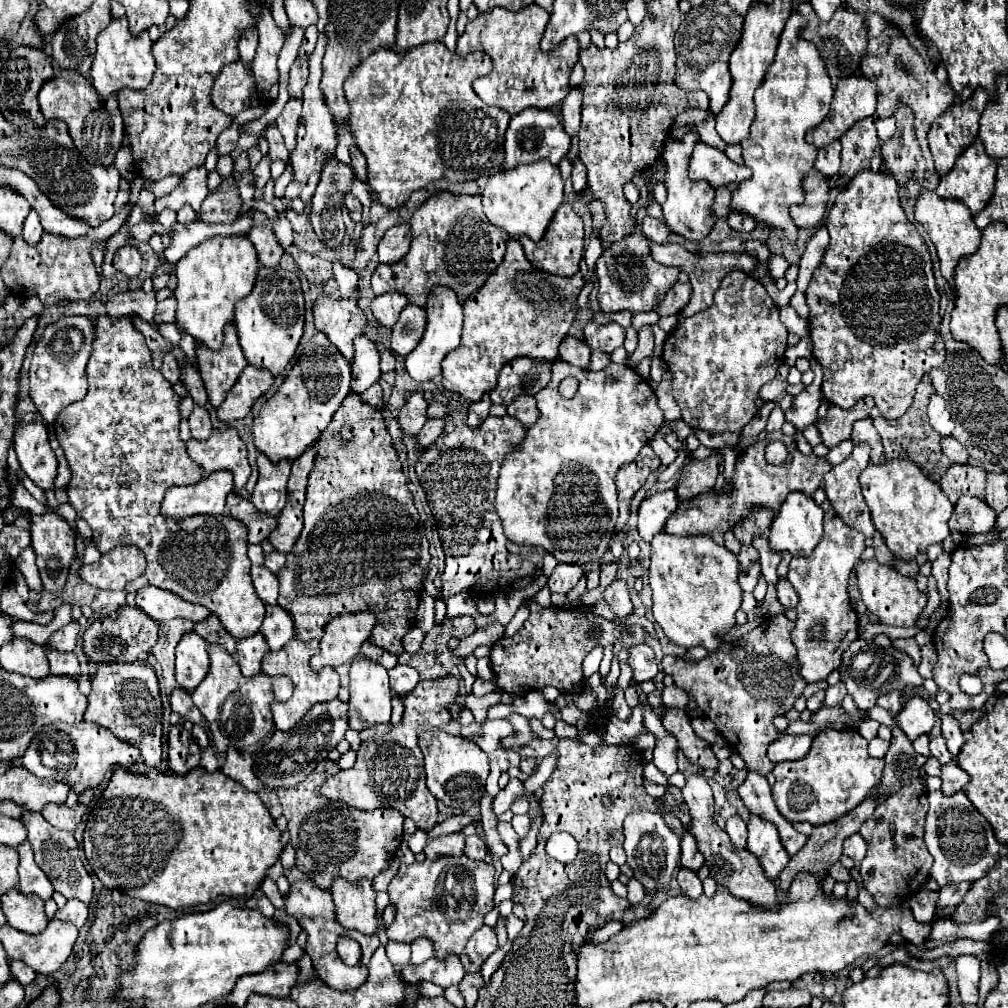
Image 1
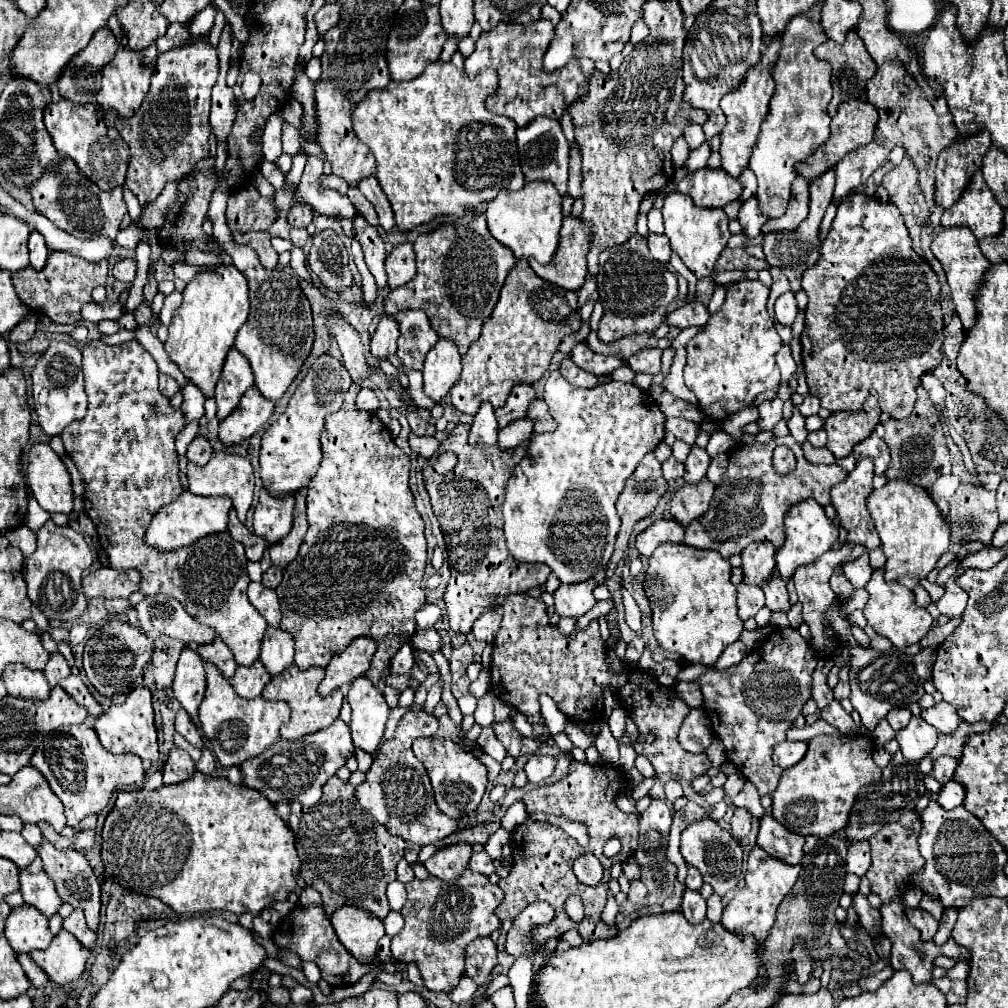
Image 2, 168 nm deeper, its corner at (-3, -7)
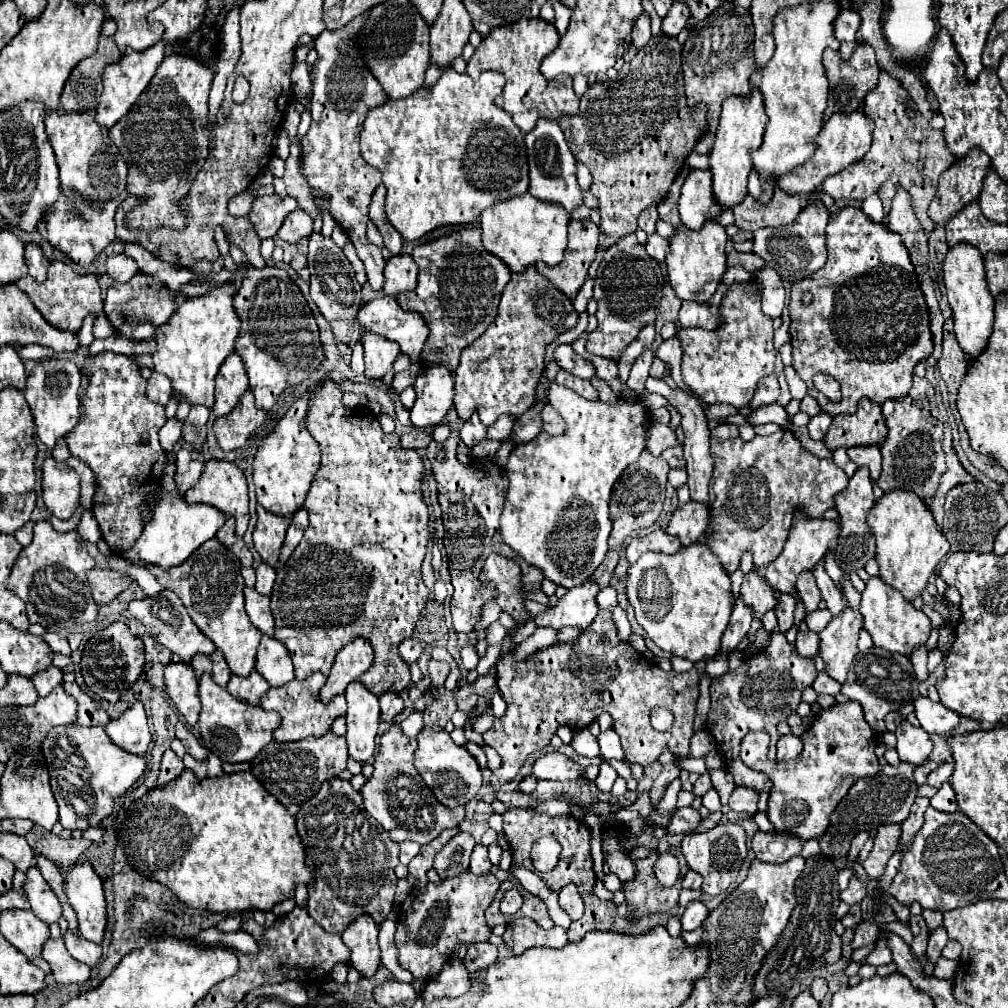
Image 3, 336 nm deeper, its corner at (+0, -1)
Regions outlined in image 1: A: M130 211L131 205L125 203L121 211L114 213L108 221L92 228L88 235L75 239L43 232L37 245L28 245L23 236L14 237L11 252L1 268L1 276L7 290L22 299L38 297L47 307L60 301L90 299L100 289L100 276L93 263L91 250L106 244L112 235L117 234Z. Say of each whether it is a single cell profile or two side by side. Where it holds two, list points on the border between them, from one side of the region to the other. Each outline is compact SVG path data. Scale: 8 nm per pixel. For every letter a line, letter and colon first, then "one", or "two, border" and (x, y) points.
A: one

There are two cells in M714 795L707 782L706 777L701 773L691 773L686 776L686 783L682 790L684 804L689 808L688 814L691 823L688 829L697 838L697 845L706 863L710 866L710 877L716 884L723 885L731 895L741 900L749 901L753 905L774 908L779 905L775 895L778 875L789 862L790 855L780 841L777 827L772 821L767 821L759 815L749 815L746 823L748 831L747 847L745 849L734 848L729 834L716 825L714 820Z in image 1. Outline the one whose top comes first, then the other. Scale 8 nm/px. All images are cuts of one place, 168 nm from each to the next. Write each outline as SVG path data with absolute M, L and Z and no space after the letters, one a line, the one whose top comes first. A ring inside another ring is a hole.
M691 773L686 776L686 783L682 790L684 804L689 808L688 814L691 817L691 823L688 829L693 836L697 838L697 845L706 863L710 866L710 877L716 881L716 884L723 885L729 890L731 895L741 900L749 901L753 905L774 908L779 905L775 895L777 883L768 880L765 870L761 863L754 857L753 853L747 849L736 849L731 843L729 834L716 825L714 820L714 795L707 782L706 777L701 773Z
M749 815L747 851L753 853L765 870L768 880L777 883L778 875L789 862L790 855L780 841L777 827L759 815Z

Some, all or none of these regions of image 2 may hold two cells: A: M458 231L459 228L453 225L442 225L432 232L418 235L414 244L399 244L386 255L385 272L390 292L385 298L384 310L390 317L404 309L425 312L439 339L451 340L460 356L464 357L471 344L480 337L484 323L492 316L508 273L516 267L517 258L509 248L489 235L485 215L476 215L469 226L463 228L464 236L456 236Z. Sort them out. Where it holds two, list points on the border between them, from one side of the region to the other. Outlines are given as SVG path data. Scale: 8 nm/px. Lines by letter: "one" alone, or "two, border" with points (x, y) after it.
A: two, border (413, 244), (412, 248), (416, 266), (415, 276), (406, 284), (390, 289)

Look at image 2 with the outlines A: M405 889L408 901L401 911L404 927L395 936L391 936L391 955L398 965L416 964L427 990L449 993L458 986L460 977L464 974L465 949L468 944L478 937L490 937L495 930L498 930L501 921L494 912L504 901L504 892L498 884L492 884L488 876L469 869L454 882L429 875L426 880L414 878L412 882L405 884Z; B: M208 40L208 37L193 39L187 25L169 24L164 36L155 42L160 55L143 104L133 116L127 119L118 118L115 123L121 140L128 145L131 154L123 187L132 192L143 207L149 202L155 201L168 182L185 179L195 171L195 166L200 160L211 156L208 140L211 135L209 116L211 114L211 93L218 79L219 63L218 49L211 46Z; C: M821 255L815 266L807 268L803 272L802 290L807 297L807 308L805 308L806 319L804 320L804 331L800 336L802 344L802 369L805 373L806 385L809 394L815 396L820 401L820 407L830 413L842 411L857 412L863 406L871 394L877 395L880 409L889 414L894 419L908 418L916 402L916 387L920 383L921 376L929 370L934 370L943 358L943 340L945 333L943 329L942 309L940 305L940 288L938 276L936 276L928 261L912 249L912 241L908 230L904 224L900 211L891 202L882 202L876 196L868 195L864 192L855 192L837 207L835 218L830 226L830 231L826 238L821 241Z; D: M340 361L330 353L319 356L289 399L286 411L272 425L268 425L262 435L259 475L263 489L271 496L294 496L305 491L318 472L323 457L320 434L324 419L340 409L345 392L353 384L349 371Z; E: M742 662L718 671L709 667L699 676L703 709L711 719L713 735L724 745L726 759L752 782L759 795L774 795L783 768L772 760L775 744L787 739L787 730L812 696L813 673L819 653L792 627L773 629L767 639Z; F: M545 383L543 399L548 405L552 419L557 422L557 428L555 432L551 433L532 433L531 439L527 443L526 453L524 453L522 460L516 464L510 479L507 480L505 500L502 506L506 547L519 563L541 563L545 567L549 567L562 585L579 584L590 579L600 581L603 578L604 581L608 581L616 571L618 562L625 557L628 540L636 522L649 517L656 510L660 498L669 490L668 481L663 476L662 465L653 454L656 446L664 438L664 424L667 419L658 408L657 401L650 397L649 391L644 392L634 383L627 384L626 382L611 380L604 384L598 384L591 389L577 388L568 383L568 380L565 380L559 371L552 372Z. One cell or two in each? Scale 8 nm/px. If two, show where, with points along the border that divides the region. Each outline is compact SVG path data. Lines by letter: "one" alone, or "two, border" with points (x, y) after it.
A: one
B: two, border (194, 41), (186, 42), (181, 46), (173, 47), (160, 54)
C: one
D: one
E: one
F: two, border (652, 452), (649, 451), (639, 461), (625, 480), (614, 504), (620, 524), (603, 578)

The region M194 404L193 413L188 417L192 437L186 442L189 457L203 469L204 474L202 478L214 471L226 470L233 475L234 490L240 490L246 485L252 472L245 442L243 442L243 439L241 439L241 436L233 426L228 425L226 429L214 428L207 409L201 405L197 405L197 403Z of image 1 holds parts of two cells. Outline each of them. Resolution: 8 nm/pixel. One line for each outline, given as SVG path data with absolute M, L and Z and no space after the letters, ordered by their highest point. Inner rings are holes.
M194 403L193 413L188 417L189 427L191 428L191 437L194 439L204 440L214 431L214 426L211 423L211 418L207 409L201 405Z
M228 425L226 429L214 428L208 438L204 440L191 438L186 442L186 446L189 457L203 469L202 478L214 471L229 471L233 475L234 490L236 491L243 488L249 480L252 468L247 457L247 447L245 447L245 442L243 442L243 439L233 426Z

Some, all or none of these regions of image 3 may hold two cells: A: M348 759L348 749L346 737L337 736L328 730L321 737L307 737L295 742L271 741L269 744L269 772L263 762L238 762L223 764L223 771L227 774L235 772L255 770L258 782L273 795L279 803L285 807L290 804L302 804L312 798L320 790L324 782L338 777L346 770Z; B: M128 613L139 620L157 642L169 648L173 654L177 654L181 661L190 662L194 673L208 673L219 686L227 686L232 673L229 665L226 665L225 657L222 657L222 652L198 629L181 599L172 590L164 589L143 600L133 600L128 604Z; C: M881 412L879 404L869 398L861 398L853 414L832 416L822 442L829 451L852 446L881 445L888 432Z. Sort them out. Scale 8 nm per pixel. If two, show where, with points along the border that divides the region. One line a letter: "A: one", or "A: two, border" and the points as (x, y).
A: one
B: two, border (216, 649), (210, 653), (199, 652), (190, 661)
C: one

